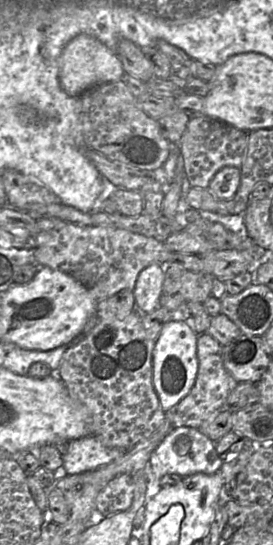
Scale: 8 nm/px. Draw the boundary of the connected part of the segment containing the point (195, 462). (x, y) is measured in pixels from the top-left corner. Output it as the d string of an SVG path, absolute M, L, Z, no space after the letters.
M180 426L173 427L152 452L148 466L154 477L160 480L166 474L178 474L182 477L196 473L213 474L220 469L222 463L214 441L197 428Z

